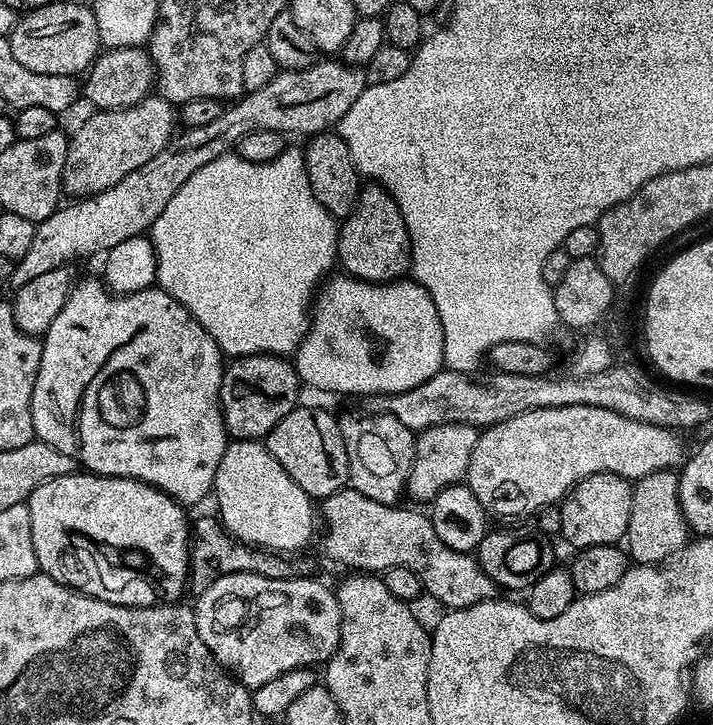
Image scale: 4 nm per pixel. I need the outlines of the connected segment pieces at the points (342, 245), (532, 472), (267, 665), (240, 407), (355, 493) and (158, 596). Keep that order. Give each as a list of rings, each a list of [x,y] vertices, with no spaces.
[[[368,182],[361,187],[355,210],[339,225],[336,245],[339,263],[344,263],[343,271],[349,276],[355,276],[357,280],[387,284],[389,280],[407,277],[412,267],[412,239],[408,227],[396,199],[379,182]]]
[[[558,406],[530,410],[501,424],[493,424],[477,435],[474,454],[470,454],[466,483],[484,507],[485,513],[493,517],[528,518],[548,504],[563,501],[577,482],[590,478],[590,474],[613,472],[629,482],[635,482],[646,474],[675,469],[686,456],[684,444],[676,436],[679,435],[671,428],[638,422],[614,410],[602,410],[598,406]]]
[[[249,572],[226,574],[195,597],[196,625],[202,642],[206,642],[217,662],[227,668],[245,688],[254,690],[258,686],[266,686],[266,682],[295,668],[323,665],[336,653],[342,626],[340,597],[322,581],[308,579],[312,578],[279,580]]]
[[[237,356],[225,367],[222,386],[220,387],[220,409],[224,415],[224,428],[232,440],[263,441],[290,414],[290,410],[297,407],[302,389],[302,381],[296,372],[296,365],[291,359],[283,356]]]
[[[350,486],[330,494],[319,505],[318,512],[322,517],[322,536],[324,532],[324,552],[332,560],[337,560],[340,564],[345,564],[348,570],[359,570],[364,574],[382,574],[387,568],[405,568],[414,570],[422,582],[425,593],[433,596],[440,604],[445,604],[445,609],[465,608],[474,606],[483,600],[493,599],[497,595],[498,585],[484,573],[479,559],[475,555],[450,550],[442,538],[434,530],[431,519],[420,512],[415,512],[412,508],[400,508],[374,502],[374,498],[366,498],[358,490]]]
[[[73,474],[62,476],[42,482],[32,491],[32,495],[26,501],[30,510],[30,530],[34,538],[34,554],[40,563],[39,571],[52,580],[64,584],[68,588],[74,588],[86,596],[93,596],[99,600],[105,600],[111,604],[121,604],[131,608],[145,608],[151,604],[166,604],[176,602],[186,592],[186,581],[190,576],[190,516],[186,513],[185,505],[167,496],[161,488],[153,484],[145,484],[143,480],[132,480],[129,476],[97,476],[95,474]]]

